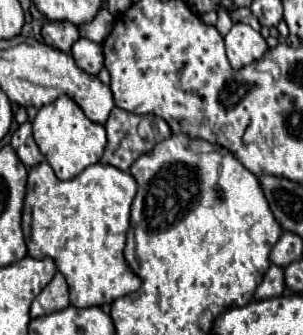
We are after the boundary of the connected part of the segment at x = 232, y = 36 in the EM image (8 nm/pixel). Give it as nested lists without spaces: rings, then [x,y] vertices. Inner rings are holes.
[[[235,23],[231,27],[229,35],[225,35],[225,47],[229,49],[229,63],[237,71],[261,59],[267,51],[267,43],[261,33],[245,23]]]

